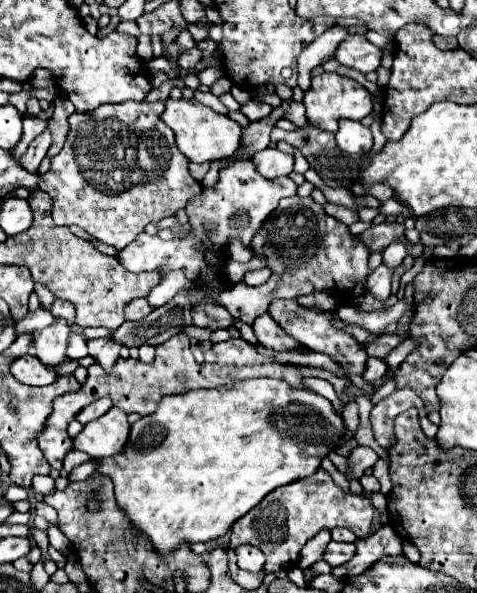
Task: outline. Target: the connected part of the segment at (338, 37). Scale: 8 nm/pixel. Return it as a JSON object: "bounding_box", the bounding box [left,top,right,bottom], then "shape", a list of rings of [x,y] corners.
{"bounding_box":[299,27,347,91],"shape":[[[331,27],[323,35],[319,35],[303,53],[299,55],[299,87],[307,91],[311,87],[311,71],[321,65],[323,61],[329,61],[335,57],[335,49],[339,43],[347,37],[347,31],[343,27]]]}

